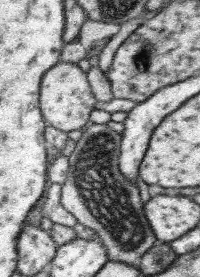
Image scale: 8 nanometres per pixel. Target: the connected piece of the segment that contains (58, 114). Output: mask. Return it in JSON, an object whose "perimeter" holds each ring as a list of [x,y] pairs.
{"perimeter":[[[67,60],[57,62],[41,77],[38,107],[45,126],[64,133],[78,130],[88,121],[88,113],[95,107],[96,102],[84,70],[78,68],[76,63]]]}

